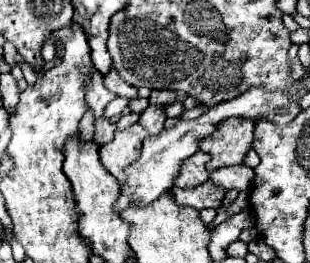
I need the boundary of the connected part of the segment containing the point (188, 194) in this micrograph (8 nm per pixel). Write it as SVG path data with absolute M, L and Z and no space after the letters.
M203 183L199 187L193 187L193 189L179 189L179 187L173 187L171 189L177 205L183 205L183 207L195 207L197 211L201 209L207 209L207 207L221 207L221 201L227 193L227 189L223 187L213 187L213 183Z

